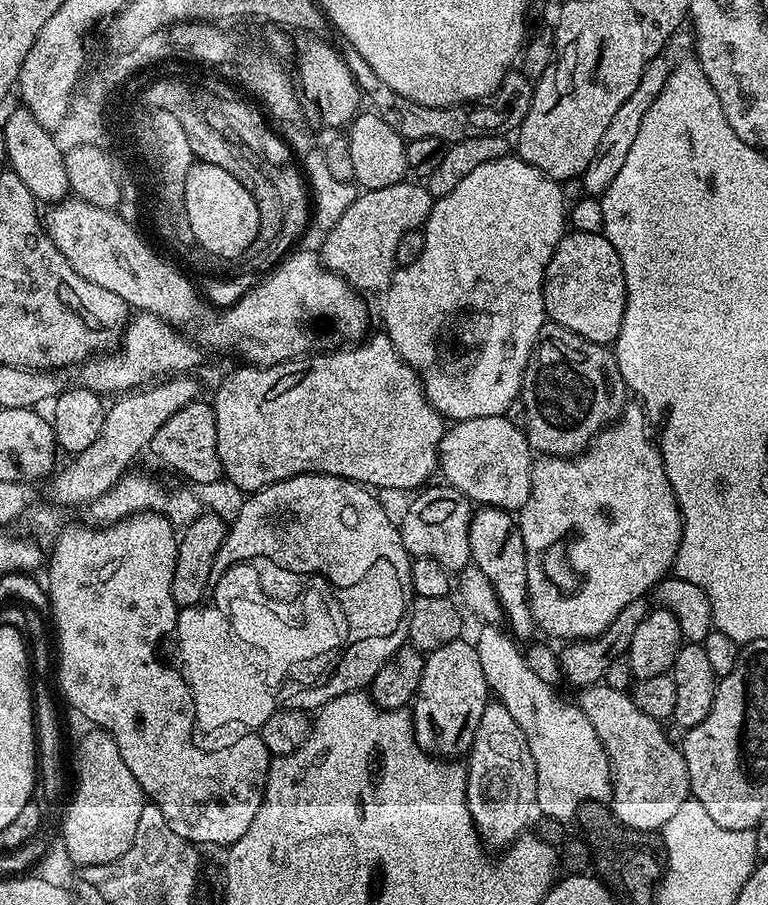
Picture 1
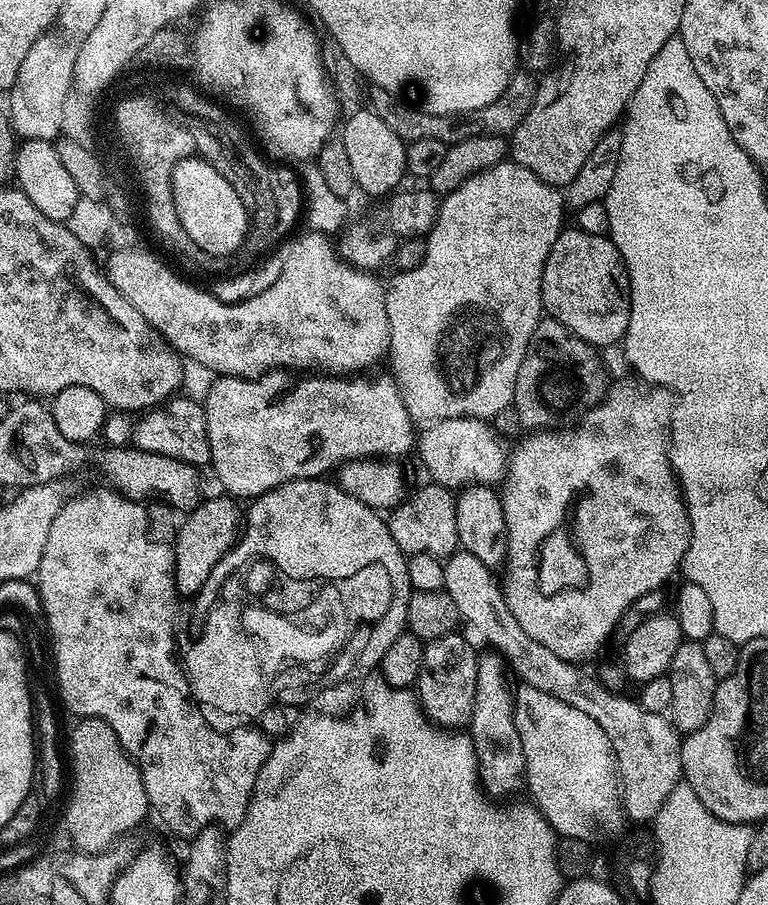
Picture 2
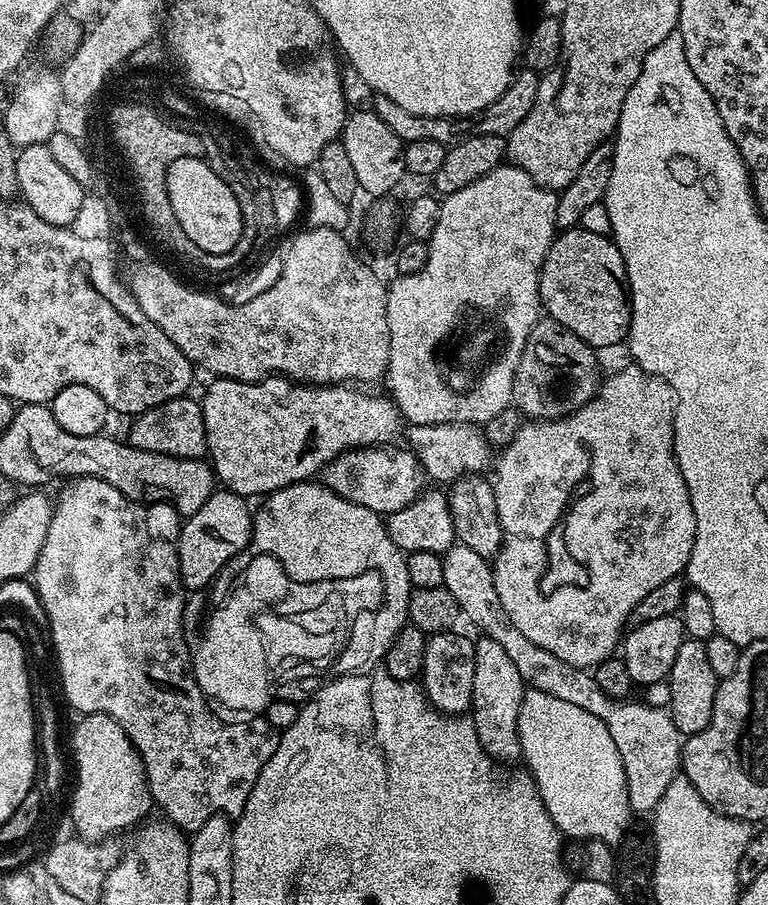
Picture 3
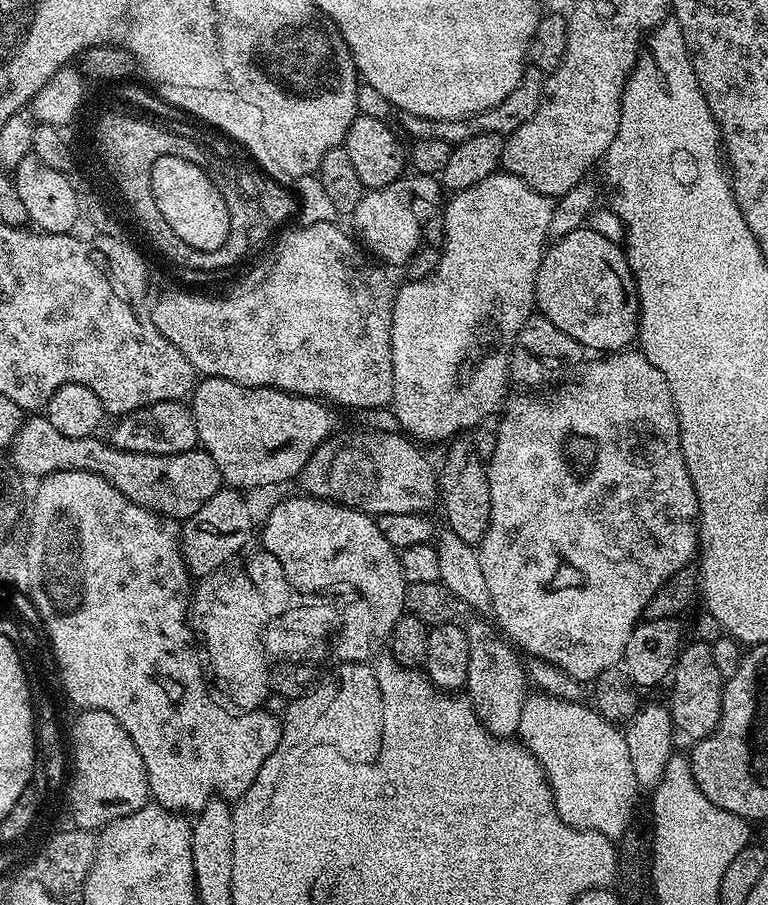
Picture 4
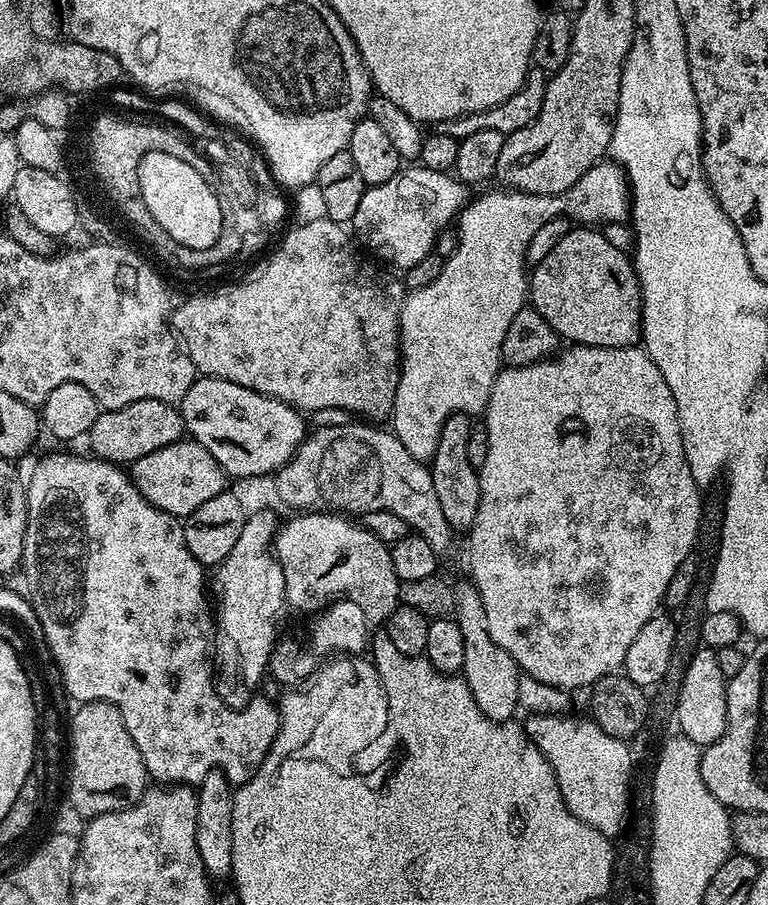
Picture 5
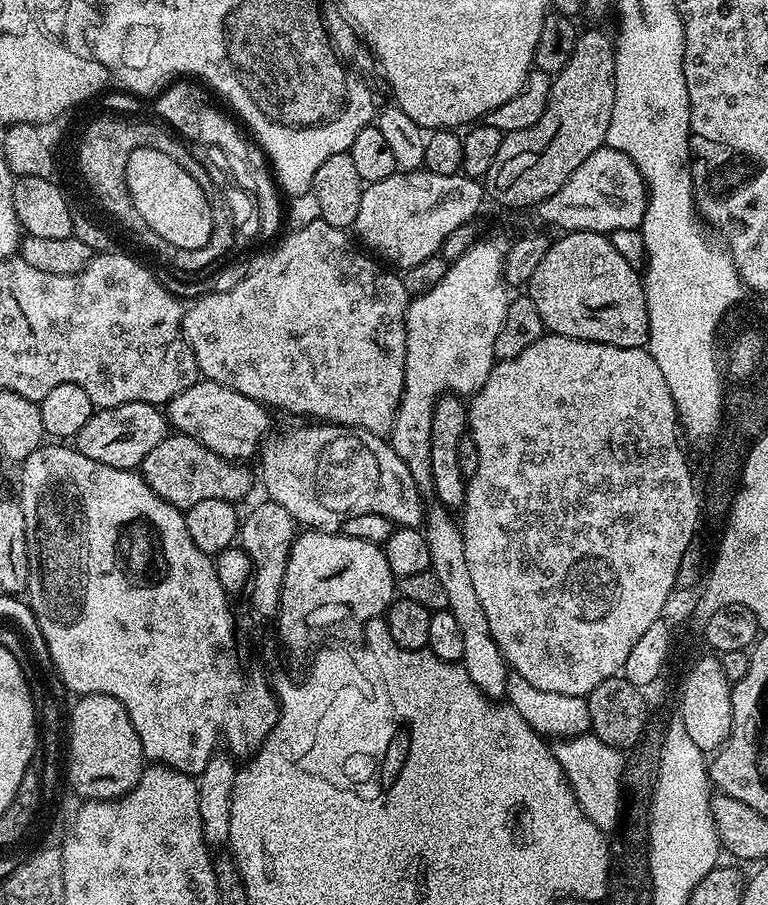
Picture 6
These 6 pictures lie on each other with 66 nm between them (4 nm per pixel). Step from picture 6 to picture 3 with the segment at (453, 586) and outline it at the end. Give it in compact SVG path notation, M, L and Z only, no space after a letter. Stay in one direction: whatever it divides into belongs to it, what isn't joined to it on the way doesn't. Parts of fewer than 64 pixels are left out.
M481 635L475 641L474 650L474 694L470 718L476 727L478 742L493 761L517 759L521 755L518 734L519 707L522 706L526 685L522 674L518 674L514 662L498 642Z

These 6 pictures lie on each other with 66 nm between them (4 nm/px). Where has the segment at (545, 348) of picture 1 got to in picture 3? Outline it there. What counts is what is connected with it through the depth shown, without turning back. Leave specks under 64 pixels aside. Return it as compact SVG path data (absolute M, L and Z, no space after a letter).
M551 318L536 321L530 338L522 350L518 370L514 374L512 399L525 417L532 420L561 420L593 398L602 383L600 368L596 365L597 353L578 334Z

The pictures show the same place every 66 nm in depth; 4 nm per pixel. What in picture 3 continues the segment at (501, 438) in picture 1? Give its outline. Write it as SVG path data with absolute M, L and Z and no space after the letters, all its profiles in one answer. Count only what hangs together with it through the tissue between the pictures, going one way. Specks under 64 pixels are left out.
M413 424L407 432L407 447L415 454L423 475L444 484L440 486L451 485L453 480L469 474L487 473L493 463L494 448L475 424Z

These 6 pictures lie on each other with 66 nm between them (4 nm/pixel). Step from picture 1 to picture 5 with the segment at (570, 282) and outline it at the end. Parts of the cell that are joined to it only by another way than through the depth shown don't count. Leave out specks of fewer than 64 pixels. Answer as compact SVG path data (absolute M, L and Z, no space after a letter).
M576 226L562 237L546 258L534 264L530 272L530 304L556 333L572 344L595 348L631 348L642 340L642 297L640 280L633 261L610 242L603 231L588 226Z

